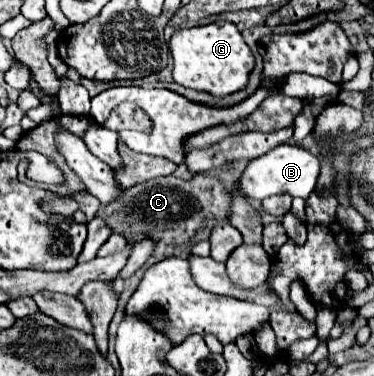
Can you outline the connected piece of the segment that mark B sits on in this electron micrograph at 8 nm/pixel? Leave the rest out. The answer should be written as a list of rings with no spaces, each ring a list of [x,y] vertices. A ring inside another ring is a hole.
[[[283,143],[283,145],[275,147],[273,151],[259,155],[247,163],[247,167],[243,169],[243,173],[239,177],[239,189],[243,191],[243,195],[247,199],[253,199],[253,201],[255,199],[263,201],[271,195],[283,195],[283,193],[307,199],[307,195],[315,189],[317,177],[319,177],[317,157],[299,145]]]

